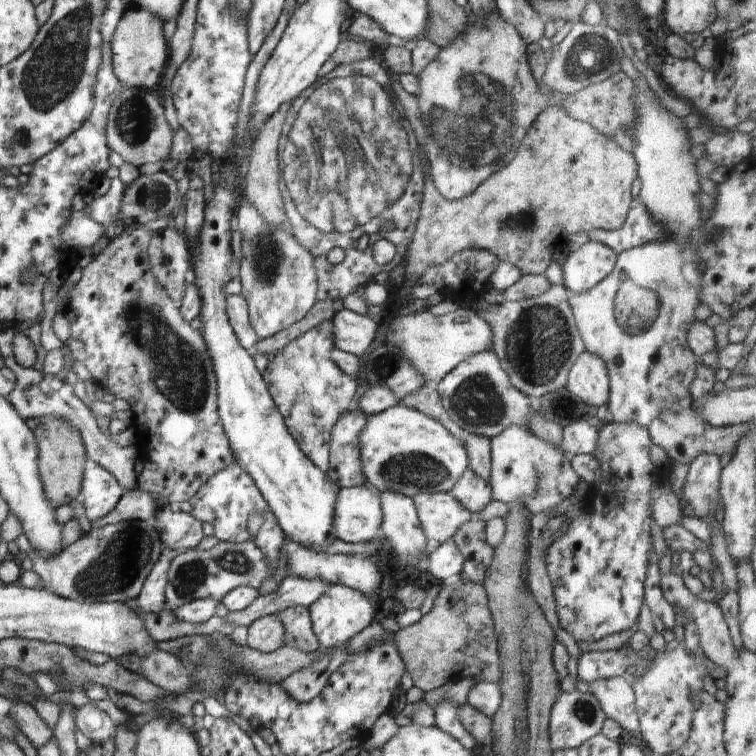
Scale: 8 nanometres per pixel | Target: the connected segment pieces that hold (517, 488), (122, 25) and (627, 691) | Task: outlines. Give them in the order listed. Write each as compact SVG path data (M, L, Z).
M512 424L490 438L490 454L492 466L488 481L492 498L509 506L520 504L528 508L531 515L554 510L574 492L580 480L570 465L570 457L526 427Z
M129 7L120 18L110 40L112 68L123 87L151 90L158 86L168 66L169 45L166 44L163 21L141 7Z
M612 676L590 682L588 691L598 698L600 708L608 719L618 722L624 730L631 730L638 740L643 741L634 704L635 694L627 677Z

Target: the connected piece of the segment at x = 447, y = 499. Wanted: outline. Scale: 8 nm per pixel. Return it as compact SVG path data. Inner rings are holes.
M422 491L412 500L426 538L436 543L451 541L458 526L474 516L449 492Z

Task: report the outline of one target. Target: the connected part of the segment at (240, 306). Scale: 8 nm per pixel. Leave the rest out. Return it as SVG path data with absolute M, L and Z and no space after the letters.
M226 295L226 312L238 342L246 352L250 353L250 356L254 356L257 352L254 346L259 338L250 324L246 299L243 295Z

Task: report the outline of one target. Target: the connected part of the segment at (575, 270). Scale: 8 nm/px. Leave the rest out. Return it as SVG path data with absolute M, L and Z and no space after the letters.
M590 239L578 250L569 252L562 265L564 288L573 294L588 292L612 272L617 258L614 250Z

